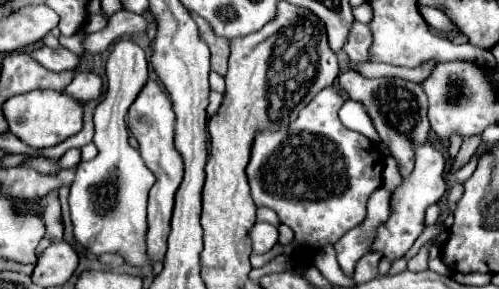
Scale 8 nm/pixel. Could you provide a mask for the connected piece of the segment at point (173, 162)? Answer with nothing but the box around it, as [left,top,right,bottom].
[127,80,183,262]

